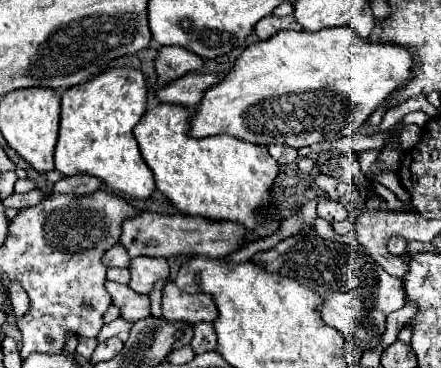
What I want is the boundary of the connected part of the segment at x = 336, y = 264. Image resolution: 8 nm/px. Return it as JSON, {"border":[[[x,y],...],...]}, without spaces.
{"border":[[[318,234],[288,236],[274,248],[256,252],[252,262],[262,266],[266,272],[294,278],[300,284],[306,284],[310,290],[318,292],[318,296],[322,296],[320,316],[324,324],[342,332],[344,338],[362,352],[374,348],[380,342],[386,316],[406,304],[402,280],[390,276],[374,262],[372,256],[350,244],[324,240]]]}

